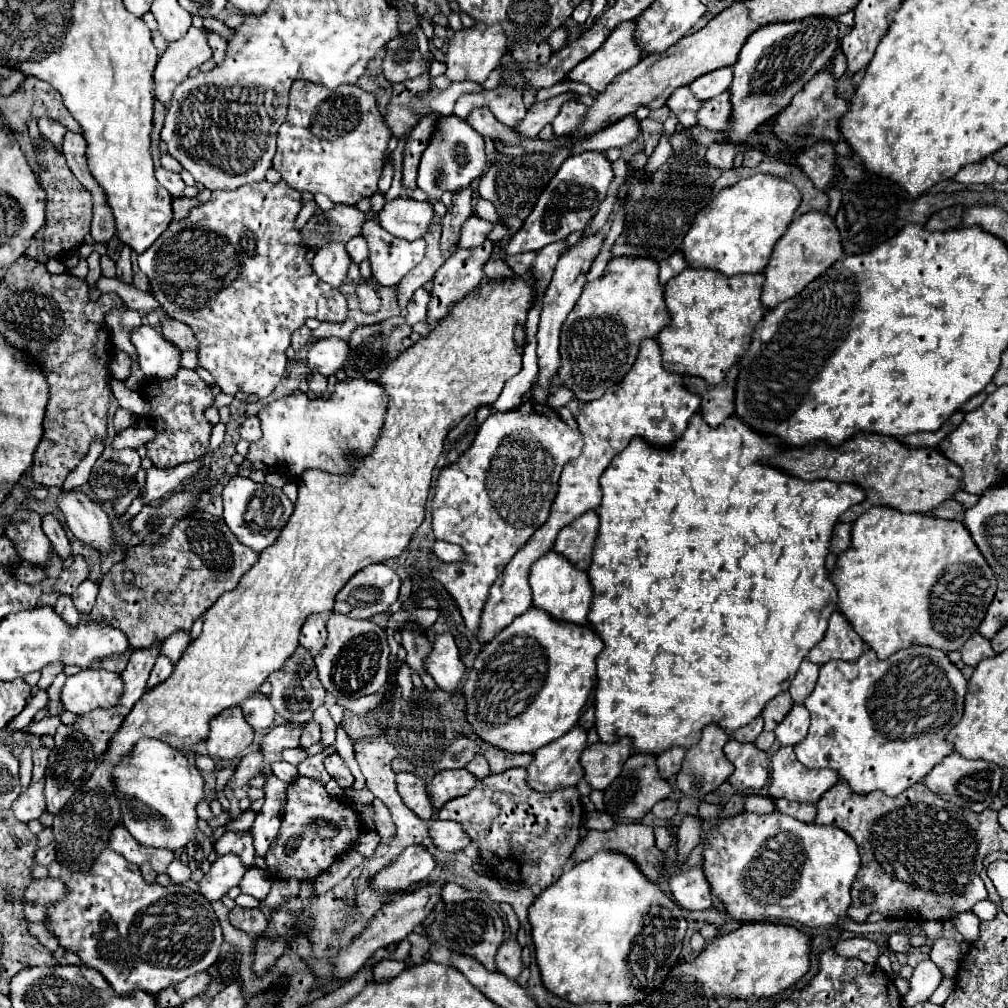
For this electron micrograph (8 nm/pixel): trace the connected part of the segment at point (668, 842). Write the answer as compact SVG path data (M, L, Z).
M665 827L655 828L655 840L657 848L661 849L662 851L666 851L670 846L675 844L675 839Z

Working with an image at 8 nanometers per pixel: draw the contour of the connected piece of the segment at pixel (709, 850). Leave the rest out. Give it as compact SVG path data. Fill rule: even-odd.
M779 811L771 815L739 813L731 819L723 819L711 835L705 839L705 875L715 895L723 901L725 911L735 919L763 921L771 917L793 919L807 927L837 925L851 921L851 883L859 871L857 845L839 827L825 827L817 823L799 823Z

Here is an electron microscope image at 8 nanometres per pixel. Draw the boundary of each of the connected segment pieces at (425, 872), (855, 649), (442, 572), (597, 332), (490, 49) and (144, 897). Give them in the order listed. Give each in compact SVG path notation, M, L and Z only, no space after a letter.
M411 845L397 861L377 873L377 877L373 879L373 887L379 893L407 891L411 889L411 885L427 881L435 867L435 857L423 845Z
M835 611L829 619L829 627L823 641L809 651L807 659L817 665L823 665L833 659L855 661L863 653L863 649L865 641L857 635L857 631L853 631L853 625L845 619L845 615Z
M525 401L519 409L515 409L515 413L491 413L479 425L469 449L465 449L455 463L441 469L433 497L433 533L437 539L463 547L465 559L459 563L443 563L435 567L433 577L441 581L441 585L451 593L469 631L477 633L477 627L481 627L481 607L485 607L485 599L489 599L489 587L493 581L497 581L511 557L549 519L551 505L559 489L561 469L565 463L579 457L581 443L581 433L569 429L557 417L555 409L549 405Z
M613 257L607 263L605 273L583 287L583 293L575 305L575 309L569 313L569 317L563 323L561 329L561 367L559 367L559 379L561 383L575 393L579 401L593 401L599 399L609 387L617 385L617 381L627 375L633 367L633 361L637 359L637 351L643 339L655 337L669 321L669 309L663 301L663 285L657 279L657 267L659 263L653 263L653 259L621 259Z
M475 23L469 29L461 29L453 35L449 41L449 51L445 53L445 65L447 65L447 79L449 81L475 81L483 83L487 75L499 65L499 59L503 57L507 47L507 37L499 25L481 25Z
M111 847L101 851L89 873L73 873L67 889L69 895L49 907L47 923L59 937L61 945L77 953L83 965L97 969L111 983L117 995L127 995L135 989L159 995L169 985L181 983L189 975L209 969L219 957L223 933L211 901L185 885L163 887L159 883L145 883L139 867Z

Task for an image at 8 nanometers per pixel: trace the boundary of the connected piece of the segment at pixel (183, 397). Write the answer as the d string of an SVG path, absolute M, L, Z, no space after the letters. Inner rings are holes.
M181 369L171 381L147 381L139 393L151 403L153 417L165 421L165 433L157 433L155 441L147 443L147 457L155 467L175 467L187 461L195 461L207 453L211 425L203 417L203 411L213 403L209 385L193 369Z

